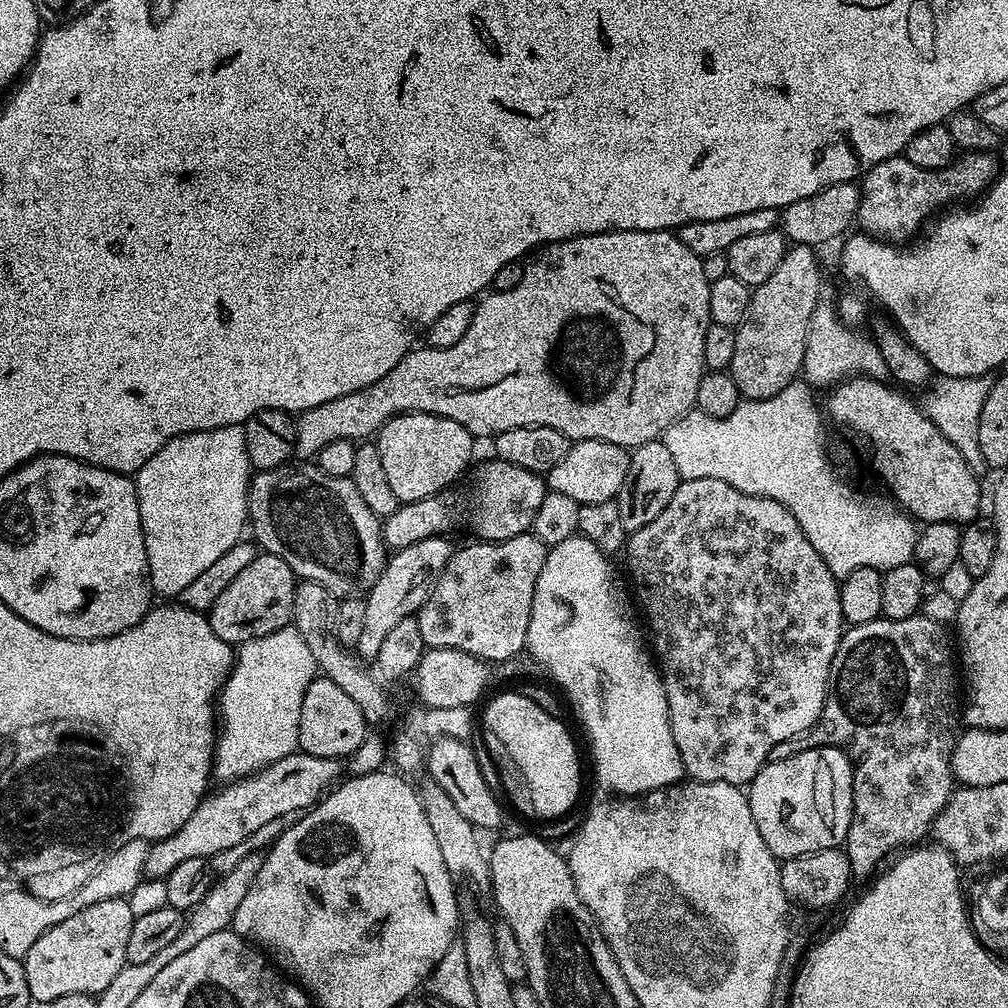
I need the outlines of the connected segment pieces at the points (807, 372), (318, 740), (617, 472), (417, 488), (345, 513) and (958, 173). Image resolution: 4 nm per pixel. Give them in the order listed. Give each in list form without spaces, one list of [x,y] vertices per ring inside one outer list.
[[[828,298],[821,299],[814,310],[814,318],[810,322],[810,334],[808,335],[808,349],[804,355],[802,376],[813,389],[831,389],[842,380],[853,376],[871,376],[884,378],[889,375],[886,362],[882,354],[877,350],[871,339],[863,340],[849,325],[845,324],[838,315],[838,308]]]
[[[317,675],[306,686],[298,730],[299,751],[314,754],[318,758],[340,760],[356,752],[369,732],[370,725],[364,721],[362,710],[358,710],[354,698],[350,698],[350,694],[345,694],[343,690],[338,690],[330,677]]]
[[[578,440],[569,447],[566,458],[546,473],[546,484],[551,491],[566,494],[566,498],[574,498],[574,502],[581,505],[597,504],[619,497],[629,470],[629,449],[614,446],[614,442]]]
[[[403,412],[387,420],[378,433],[378,447],[390,490],[401,500],[421,500],[445,491],[469,467],[474,438],[458,422],[429,412]]]
[[[315,466],[292,467],[257,471],[251,477],[248,486],[248,520],[250,532],[252,528],[256,535],[255,543],[267,555],[282,558],[282,562],[286,562],[286,566],[290,566],[292,573],[301,581],[318,582],[337,598],[368,593],[386,563],[381,517],[376,516],[366,502],[362,502],[362,494],[358,494],[351,478],[334,478]]]
[[[970,152],[953,160],[948,167],[938,170],[922,170],[903,154],[886,162],[878,162],[859,181],[860,205],[856,220],[859,226],[861,224],[864,227],[861,229],[867,235],[874,236],[877,240],[911,241],[921,231],[925,221],[945,206],[953,202],[964,202],[967,196],[979,197],[988,191],[998,175],[994,157],[992,152]]]

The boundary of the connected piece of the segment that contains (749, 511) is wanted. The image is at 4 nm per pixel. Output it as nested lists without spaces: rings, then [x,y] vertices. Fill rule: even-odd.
[[[694,478],[694,479],[693,479],[693,480],[681,480],[681,481],[680,481],[680,485],[679,485],[679,486],[678,486],[678,490],[674,490],[674,498],[670,498],[670,502],[666,502],[666,510],[662,510],[662,514],[658,514],[658,518],[654,518],[654,522],[650,522],[650,523],[649,523],[649,524],[647,524],[647,525],[646,525],[646,526],[642,526],[642,527],[641,527],[641,528],[639,528],[639,529],[638,529],[638,531],[636,531],[636,532],[633,532],[633,533],[631,533],[631,535],[629,535],[629,537],[628,537],[628,539],[627,539],[627,541],[626,541],[626,553],[627,553],[627,552],[628,552],[628,576],[629,576],[629,578],[630,578],[630,579],[632,579],[632,584],[633,584],[633,586],[634,586],[634,587],[636,587],[636,596],[637,596],[637,597],[636,597],[636,596],[635,596],[635,599],[636,599],[636,600],[637,600],[637,601],[638,601],[638,604],[639,604],[639,600],[638,600],[638,599],[640,599],[640,604],[641,604],[641,605],[640,605],[640,604],[639,604],[639,607],[640,607],[640,608],[641,608],[641,609],[642,609],[642,612],[643,612],[643,608],[642,608],[642,607],[644,607],[644,612],[645,612],[645,614],[646,614],[646,615],[648,615],[648,624],[649,624],[649,625],[648,625],[648,624],[647,624],[647,627],[648,627],[648,628],[649,628],[649,629],[650,629],[650,640],[651,640],[651,643],[652,643],[652,644],[653,644],[653,645],[654,645],[654,652],[655,652],[655,655],[656,655],[656,656],[657,656],[657,657],[658,657],[658,667],[659,667],[659,669],[660,669],[660,671],[661,671],[661,673],[662,673],[662,675],[663,675],[663,677],[664,677],[664,685],[665,685],[665,686],[666,686],[666,702],[667,702],[667,703],[668,703],[668,709],[669,709],[669,710],[670,710],[670,730],[674,730],[674,743],[675,743],[675,744],[676,744],[676,745],[677,745],[677,746],[678,746],[678,754],[679,754],[679,755],[680,755],[680,757],[681,757],[681,758],[682,758],[682,762],[683,762],[683,763],[684,763],[684,771],[685,771],[685,773],[687,773],[687,775],[688,775],[688,776],[689,776],[689,777],[691,777],[691,779],[693,779],[693,780],[700,780],[700,781],[701,781],[701,782],[702,782],[702,783],[703,783],[703,784],[705,784],[705,783],[706,783],[706,782],[726,782],[726,783],[727,783],[727,784],[735,784],[735,785],[737,785],[737,786],[747,786],[747,785],[749,785],[749,784],[751,784],[751,782],[752,782],[752,780],[753,780],[753,779],[754,779],[754,777],[756,777],[756,776],[757,776],[757,775],[758,775],[758,773],[760,773],[760,769],[761,769],[761,768],[763,768],[763,767],[764,767],[764,765],[765,765],[765,764],[767,764],[767,763],[769,763],[769,759],[768,759],[768,755],[769,755],[769,754],[770,754],[770,750],[774,750],[774,746],[778,746],[778,745],[779,745],[779,744],[781,744],[781,743],[782,743],[782,742],[786,742],[786,741],[787,741],[787,740],[789,740],[789,739],[790,739],[790,738],[794,738],[794,737],[795,737],[795,736],[802,736],[802,735],[804,735],[804,733],[806,733],[806,732],[808,732],[808,731],[809,731],[809,730],[810,730],[810,729],[812,729],[812,727],[814,727],[814,725],[816,725],[816,723],[817,723],[817,722],[818,722],[818,718],[819,718],[819,717],[820,717],[820,715],[821,715],[821,714],[822,714],[822,710],[823,710],[823,709],[824,709],[824,703],[825,703],[825,702],[826,702],[826,698],[827,698],[827,697],[828,697],[828,686],[829,686],[829,682],[828,682],[828,676],[829,676],[829,674],[831,674],[831,673],[832,673],[832,663],[833,663],[833,662],[834,662],[834,654],[835,654],[835,653],[836,653],[836,651],[837,651],[837,650],[838,650],[838,642],[839,642],[839,641],[840,641],[840,637],[841,637],[841,636],[843,636],[843,635],[844,635],[844,633],[845,633],[845,631],[846,631],[846,621],[845,621],[845,618],[844,618],[844,615],[843,615],[843,614],[842,614],[842,602],[841,602],[841,601],[840,601],[840,586],[839,586],[839,583],[838,583],[838,578],[837,578],[837,576],[836,576],[836,575],[835,575],[835,574],[833,574],[833,573],[832,573],[832,572],[831,572],[831,571],[830,571],[830,570],[829,570],[829,569],[828,569],[828,567],[827,567],[827,566],[826,566],[826,562],[822,562],[822,558],[821,558],[821,557],[820,557],[820,555],[819,555],[819,554],[818,554],[818,550],[814,550],[814,546],[810,546],[810,538],[806,538],[806,534],[802,534],[802,526],[798,526],[798,522],[797,522],[797,521],[796,521],[796,519],[795,519],[795,518],[794,518],[794,514],[790,514],[790,510],[789,510],[789,509],[788,509],[788,508],[787,508],[787,507],[786,507],[786,506],[782,506],[782,505],[781,505],[781,504],[779,504],[779,503],[778,503],[778,502],[774,502],[774,501],[773,501],[773,500],[771,500],[771,499],[770,499],[770,498],[762,498],[762,497],[761,497],[761,496],[751,496],[751,495],[750,495],[750,494],[746,494],[746,493],[745,493],[745,492],[743,492],[743,491],[742,491],[742,490],[734,490],[734,486],[730,486],[730,482],[722,482],[722,481],[721,481],[721,480],[719,480],[719,479],[718,479],[718,478]]]

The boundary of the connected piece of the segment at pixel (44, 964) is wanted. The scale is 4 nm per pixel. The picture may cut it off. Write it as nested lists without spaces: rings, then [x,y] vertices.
[[[127,899],[94,902],[78,914],[70,914],[58,922],[42,938],[30,946],[22,963],[26,974],[26,986],[37,1005],[47,1006],[62,994],[90,994],[96,996],[110,981],[114,974],[122,970],[126,963],[126,941],[130,938],[133,917]]]

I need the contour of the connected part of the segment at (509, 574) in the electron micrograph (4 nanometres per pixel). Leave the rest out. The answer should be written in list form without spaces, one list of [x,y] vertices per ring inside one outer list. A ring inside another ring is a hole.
[[[531,531],[505,540],[475,543],[468,544],[465,548],[457,547],[453,551],[450,562],[442,570],[432,593],[415,618],[418,630],[422,630],[422,638],[429,649],[460,650],[485,662],[497,662],[525,651],[530,610],[534,602],[534,586],[538,586],[538,574],[542,574],[542,562],[546,562],[549,545],[533,536]]]

